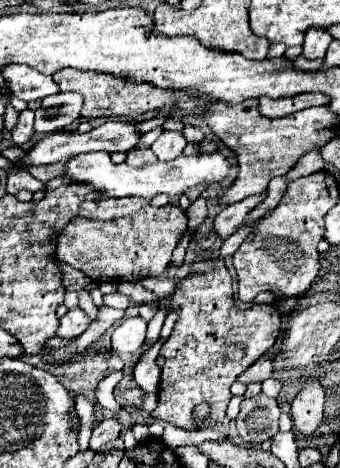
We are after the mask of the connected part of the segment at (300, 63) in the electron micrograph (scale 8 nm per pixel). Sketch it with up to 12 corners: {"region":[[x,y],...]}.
{"region":[[293,58],[297,70],[319,70],[323,60]]}

